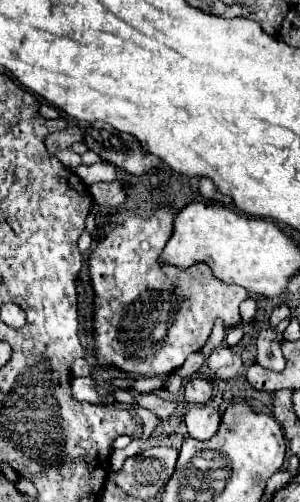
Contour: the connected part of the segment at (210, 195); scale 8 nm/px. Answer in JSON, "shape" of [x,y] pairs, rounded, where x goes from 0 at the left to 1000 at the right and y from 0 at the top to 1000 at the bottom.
{"shape":[[[667,355],[660,378],[667,378],[667,386],[673,386],[687,398],[700,398],[700,402],[727,402],[727,406],[747,406],[747,410],[767,410],[767,406],[773,406],[773,394],[733,386],[700,355]]]}

